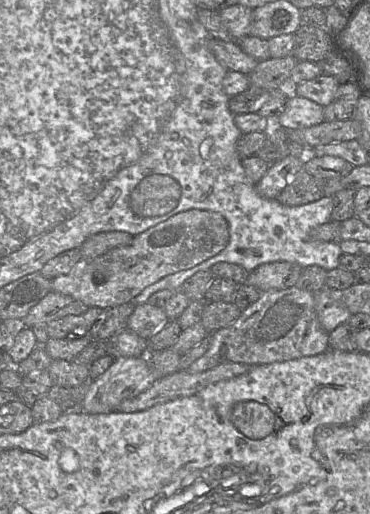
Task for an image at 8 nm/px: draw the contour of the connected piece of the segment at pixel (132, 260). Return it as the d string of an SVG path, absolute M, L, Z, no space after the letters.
M191 209L134 236L129 245L95 258L81 259L67 274L52 279L51 288L89 308L111 308L131 303L146 287L160 279L217 255L228 245L229 239L228 222L220 213Z

